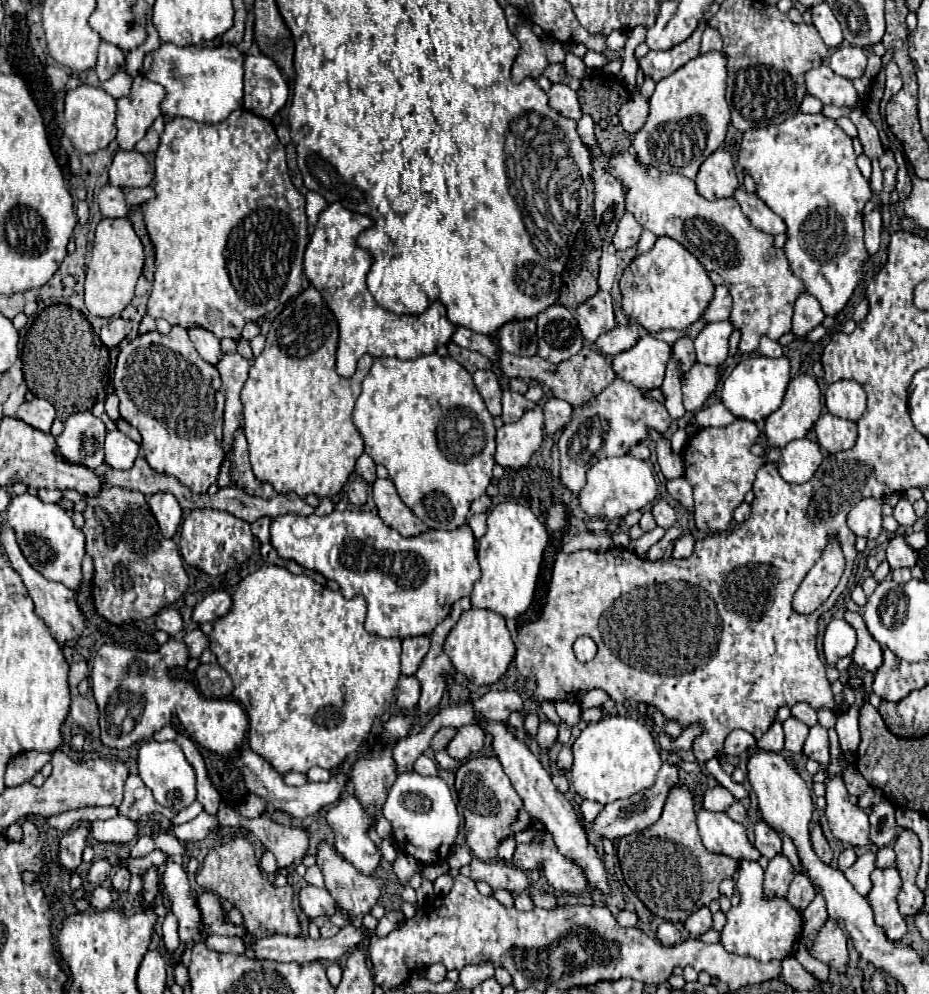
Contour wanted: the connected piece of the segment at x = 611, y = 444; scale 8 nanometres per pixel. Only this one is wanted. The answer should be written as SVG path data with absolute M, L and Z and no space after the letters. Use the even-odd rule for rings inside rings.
M615 378L601 394L585 402L583 406L573 408L573 416L563 428L563 434L557 442L561 454L561 482L573 492L579 494L585 486L585 472L591 464L607 458L607 456L623 456L631 450L631 446L643 442L649 436L649 430L657 430L661 434L667 432L671 424L669 412L661 402L655 402L643 394L637 386ZM573 438L581 440L581 448L573 450Z

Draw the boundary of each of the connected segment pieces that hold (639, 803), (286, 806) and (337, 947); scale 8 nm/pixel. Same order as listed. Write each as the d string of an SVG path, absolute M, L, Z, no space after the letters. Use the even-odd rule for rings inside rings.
M665 762L665 764L661 766L659 774L657 774L655 786L651 786L649 790L643 790L643 792L639 792L639 794L635 794L635 796L631 796L631 798L615 800L615 802L607 804L607 806L599 812L599 816L597 816L595 822L593 822L593 832L595 832L595 836L597 836L599 840L603 840L603 838L607 838L607 840L619 840L619 838L623 838L623 836L627 836L627 834L631 834L631 832L639 832L639 830L645 830L647 826L655 824L655 822L659 820L659 816L661 816L661 810L663 810L663 804L665 804L665 800L667 800L669 790L671 790L673 786L677 786L677 784L679 784L679 770L677 770L675 766L671 766L671 764Z
M243 748L235 758L239 760L237 764L239 764L239 770L245 776L245 786L247 786L249 792L265 798L265 802L267 802L269 808L275 808L279 812L287 812L293 818L301 818L301 820L307 818L307 816L311 816L311 814L315 814L315 812L319 812L325 806L335 804L345 794L345 788L347 788L347 782L349 782L349 774L339 772L339 774L333 774L333 778L329 782L303 784L303 786L287 786L283 782L283 778L279 776L279 772L275 772L269 766L269 762L265 762L259 754L251 752L249 748Z
M343 926L335 936L331 938L317 938L313 940L311 936L271 936L271 938L257 938L255 944L251 944L249 948L255 950L257 958L267 958L267 960L277 960L277 962L299 962L299 964L307 964L307 962L317 962L317 960L339 960L345 952L349 952L351 948L355 948L361 940L365 940L367 930L357 930L353 926Z

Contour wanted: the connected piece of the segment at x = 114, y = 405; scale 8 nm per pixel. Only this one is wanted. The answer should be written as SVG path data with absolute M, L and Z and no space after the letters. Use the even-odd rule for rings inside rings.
M115 392L107 396L107 400L105 400L105 412L109 414L111 420L117 422L117 418L119 418L119 398L117 398Z

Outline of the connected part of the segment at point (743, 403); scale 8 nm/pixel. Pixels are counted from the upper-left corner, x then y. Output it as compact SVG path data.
M747 356L723 380L721 402L737 418L745 418L745 420L751 420L751 422L759 422L759 420L767 418L769 414L773 414L781 406L783 396L785 396L785 390L787 390L787 384L791 380L789 370L791 370L791 366L789 366L787 356L781 356L781 358Z

